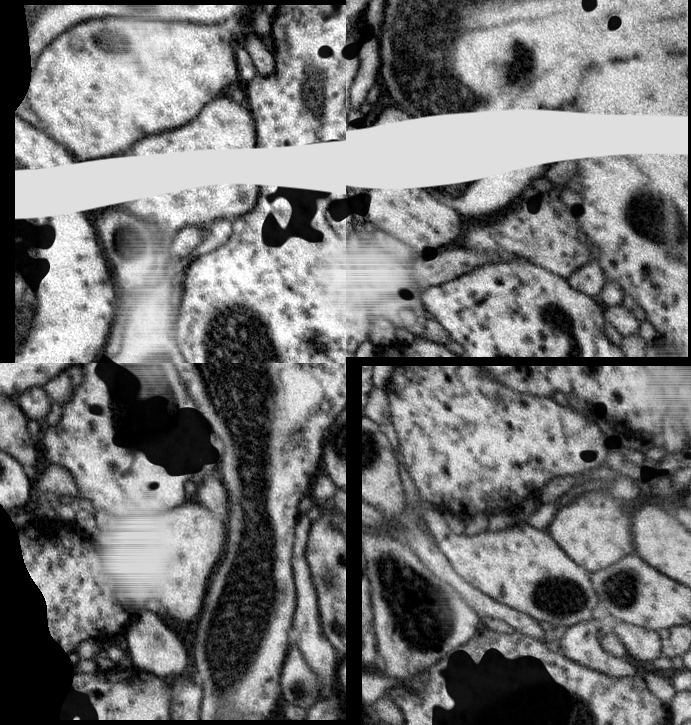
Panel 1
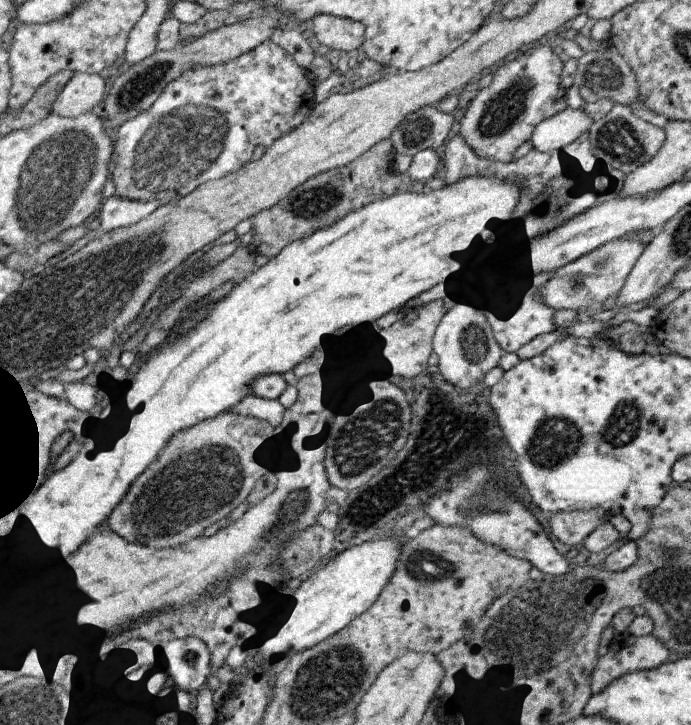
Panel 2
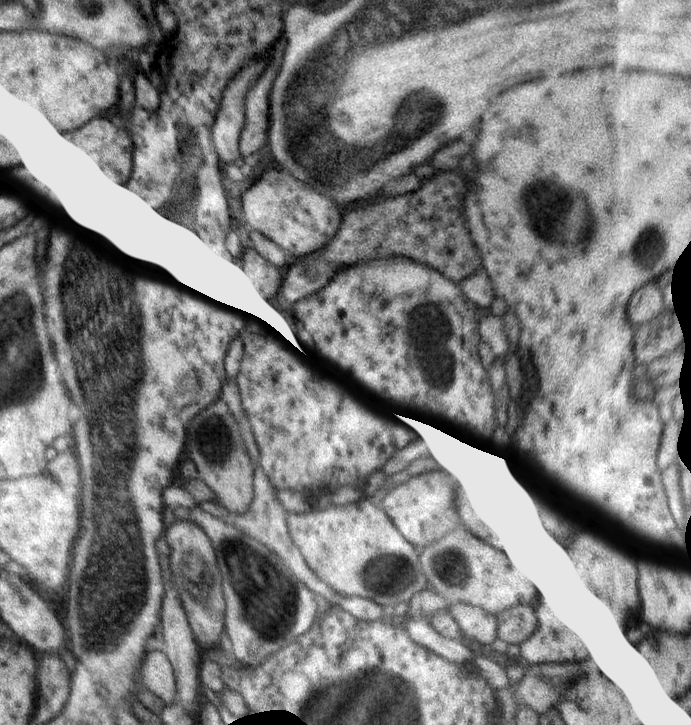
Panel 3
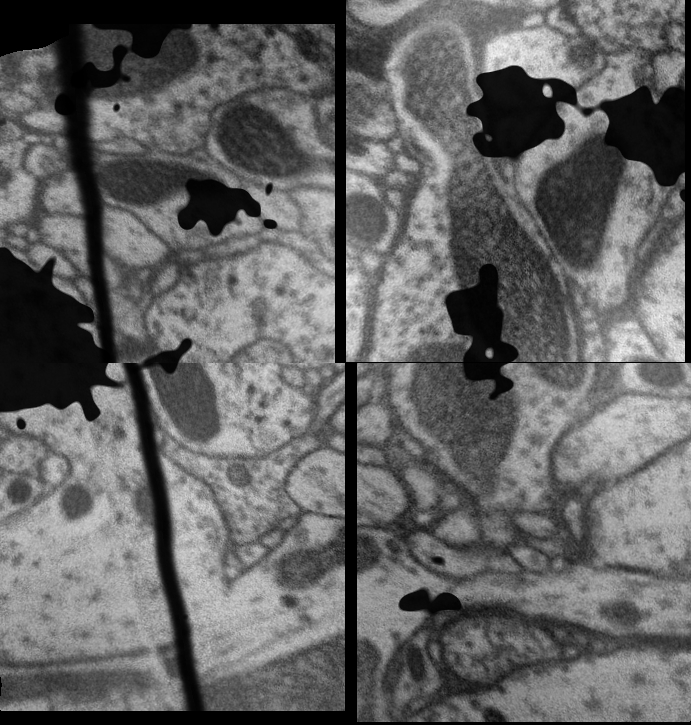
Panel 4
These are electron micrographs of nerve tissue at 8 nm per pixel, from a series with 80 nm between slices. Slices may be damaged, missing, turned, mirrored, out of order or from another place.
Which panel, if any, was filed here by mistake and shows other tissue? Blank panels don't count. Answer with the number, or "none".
2

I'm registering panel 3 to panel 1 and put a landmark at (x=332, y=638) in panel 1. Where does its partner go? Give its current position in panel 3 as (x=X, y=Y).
(x=202, y=638)

